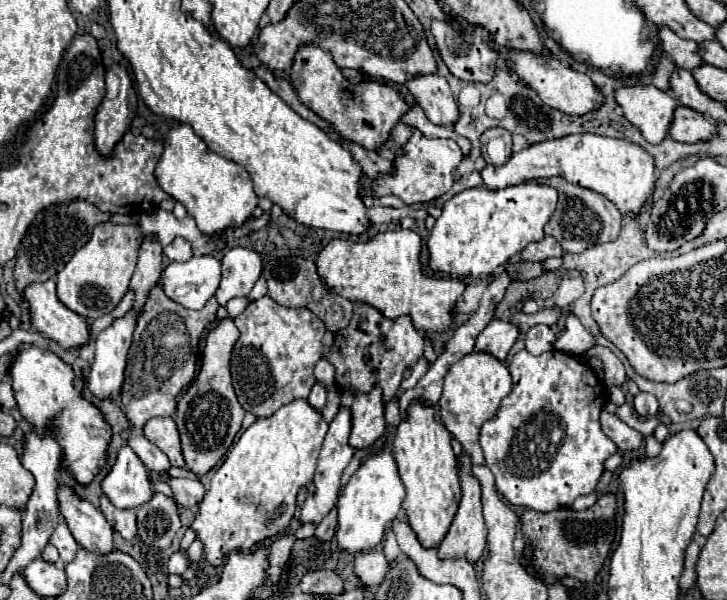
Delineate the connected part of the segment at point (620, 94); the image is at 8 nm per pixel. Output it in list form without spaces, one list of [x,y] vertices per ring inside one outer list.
[[[628,85],[614,91],[624,117],[636,125],[646,141],[658,145],[668,135],[668,125],[676,109],[676,99],[654,85]]]

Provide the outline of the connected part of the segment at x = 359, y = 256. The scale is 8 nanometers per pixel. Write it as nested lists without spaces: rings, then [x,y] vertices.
[[[398,229],[378,233],[368,241],[330,241],[316,259],[326,285],[350,301],[364,301],[380,309],[386,317],[408,313],[422,331],[446,331],[454,323],[456,301],[466,291],[462,279],[438,277],[422,271],[422,239],[416,231]]]

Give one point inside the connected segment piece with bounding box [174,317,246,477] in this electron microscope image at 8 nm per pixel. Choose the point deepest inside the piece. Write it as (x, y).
(209, 415)

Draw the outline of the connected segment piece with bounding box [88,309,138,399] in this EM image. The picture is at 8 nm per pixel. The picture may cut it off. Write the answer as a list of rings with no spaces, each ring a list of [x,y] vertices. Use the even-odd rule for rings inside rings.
[[[130,309],[124,317],[114,319],[114,323],[96,337],[96,359],[88,375],[88,387],[100,399],[120,395],[126,355],[136,329],[136,319],[138,313]]]

